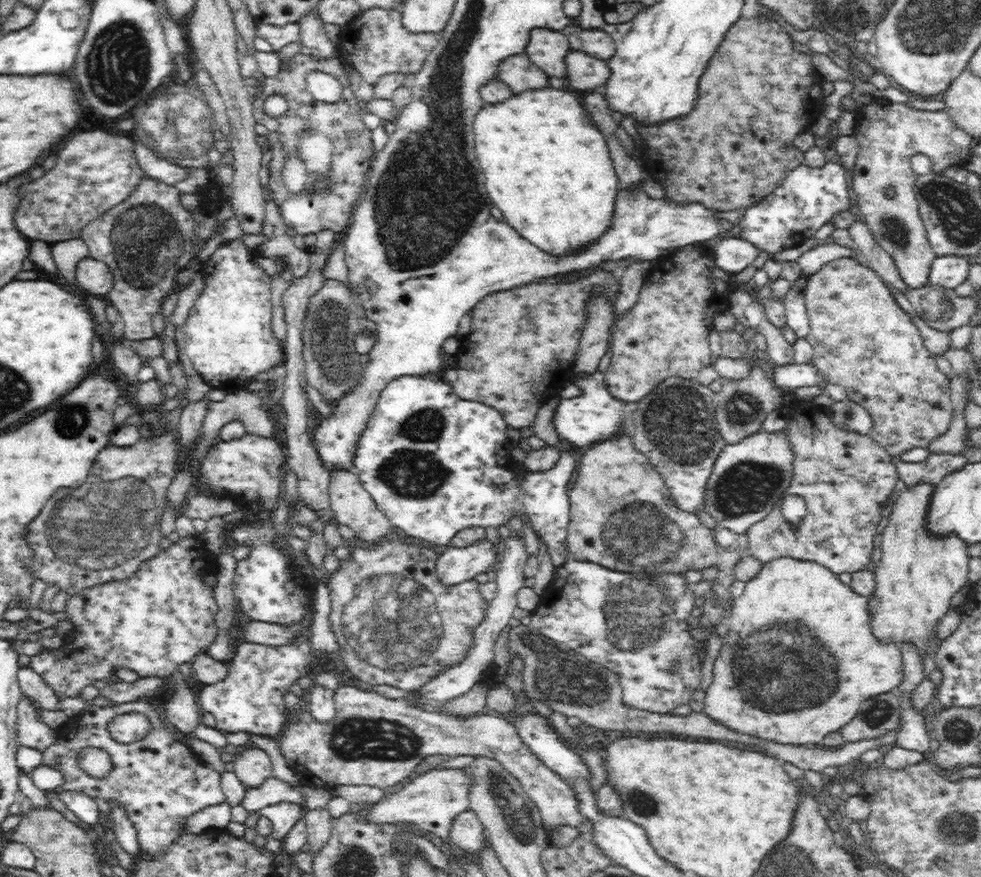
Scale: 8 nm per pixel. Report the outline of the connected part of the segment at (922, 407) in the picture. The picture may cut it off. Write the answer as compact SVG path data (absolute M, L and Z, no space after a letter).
M854 255L848 258L838 258L828 262L819 272L805 277L806 284L803 290L804 303L806 303L806 310L808 311L808 321L810 323L809 333L806 336L806 340L813 346L813 359L811 364L820 372L820 375L824 376L824 380L828 384L833 384L842 387L846 392L847 396L860 404L862 408L866 408L874 421L874 428L870 430L870 435L878 441L882 447L892 455L901 455L911 448L927 448L927 446L941 434L944 434L948 430L948 426L951 423L951 416L953 411L953 405L951 400L951 387L950 378L946 374L942 374L936 365L934 354L927 349L927 345L924 344L923 336L921 335L920 329L917 326L908 326L906 330L900 328L900 320L908 320L910 318L907 312L902 310L896 302L896 298L892 296L890 288L886 288L886 284L882 282L882 278L872 269L866 268L859 264L854 258Z

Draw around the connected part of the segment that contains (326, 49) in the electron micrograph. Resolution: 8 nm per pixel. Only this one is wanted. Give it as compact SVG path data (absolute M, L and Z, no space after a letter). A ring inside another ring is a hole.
M313 11L304 15L299 20L300 35L299 39L303 46L310 48L310 56L316 62L326 62L335 56L337 43L332 42L323 29L323 24L319 18L315 17Z

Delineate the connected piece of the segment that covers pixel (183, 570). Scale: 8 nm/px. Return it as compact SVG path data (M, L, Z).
M181 537L181 539L170 544L166 550L162 551L161 549L156 553L156 556L149 558L148 560L143 561L139 564L139 567L136 569L134 574L131 574L128 578L122 580L113 580L107 583L102 583L93 587L85 588L83 591L80 591L78 594L69 595L68 600L66 600L66 606L64 606L63 613L67 616L67 620L70 621L74 628L74 634L70 633L67 637L64 638L63 645L59 648L47 649L43 647L38 654L30 657L29 667L39 674L44 681L44 684L56 697L56 700L62 702L66 698L78 698L81 696L82 690L86 686L92 685L101 685L108 682L108 678L112 678L118 670L132 670L136 672L138 676L141 677L170 677L172 672L176 672L180 666L184 664L193 664L195 667L196 660L200 655L208 655L208 650L212 644L216 644L218 636L220 636L220 628L214 625L214 615L220 608L218 607L218 601L214 596L214 585L208 585L206 582L206 575L214 574L214 562L215 557L211 556L200 543L198 537Z

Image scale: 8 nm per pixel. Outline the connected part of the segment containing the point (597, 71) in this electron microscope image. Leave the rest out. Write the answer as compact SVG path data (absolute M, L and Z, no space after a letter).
M569 50L565 59L566 84L576 90L595 89L606 84L609 77L607 61L597 59L582 50Z

